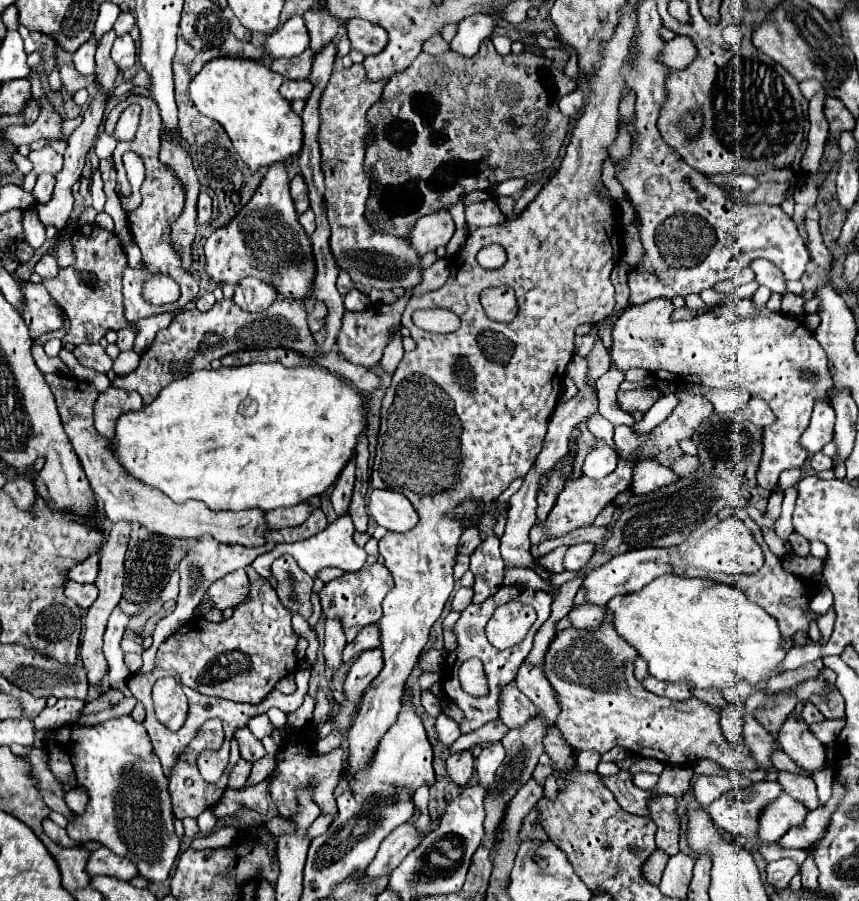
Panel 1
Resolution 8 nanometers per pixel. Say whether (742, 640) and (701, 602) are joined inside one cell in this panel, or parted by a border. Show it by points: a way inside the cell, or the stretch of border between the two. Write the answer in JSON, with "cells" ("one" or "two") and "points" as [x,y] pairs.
{"cells":"one","points":[[739,638]]}

